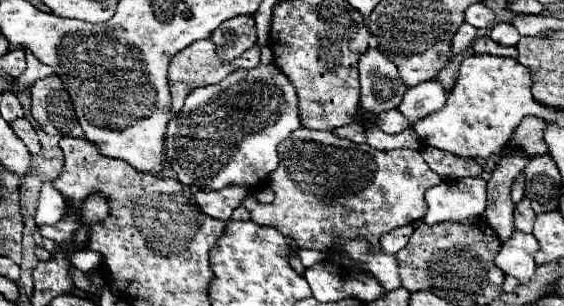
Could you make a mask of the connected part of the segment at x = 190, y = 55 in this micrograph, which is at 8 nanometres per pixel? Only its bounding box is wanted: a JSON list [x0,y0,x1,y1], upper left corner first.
[169,40,261,112]

